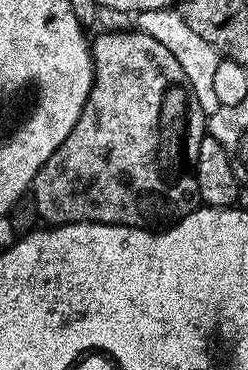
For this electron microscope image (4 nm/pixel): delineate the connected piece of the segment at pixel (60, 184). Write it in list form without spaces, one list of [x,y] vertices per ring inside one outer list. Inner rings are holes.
[[[136,28],[109,30],[106,34],[99,35],[97,39],[95,37],[92,39],[91,49],[95,67],[95,84],[91,88],[87,104],[83,108],[71,136],[67,136],[67,140],[63,140],[63,144],[51,156],[51,160],[47,160],[47,164],[43,164],[43,168],[39,168],[31,187],[31,199],[33,198],[34,204],[37,205],[38,212],[46,218],[46,223],[54,226],[62,226],[68,222],[102,222],[103,224],[115,224],[116,226],[168,228],[174,222],[178,222],[180,218],[188,216],[191,211],[198,209],[197,161],[199,160],[199,144],[207,136],[207,116],[187,80],[187,72],[183,72],[183,68],[179,68],[179,60],[175,60],[175,56],[171,56],[171,52],[167,52],[167,48],[163,48],[163,44],[159,44],[159,40],[152,39],[151,36],[147,36],[143,31]],[[105,90],[138,90],[141,93],[135,95],[134,98],[117,98],[110,104],[110,112],[117,115],[109,122],[109,135],[106,138]]]

